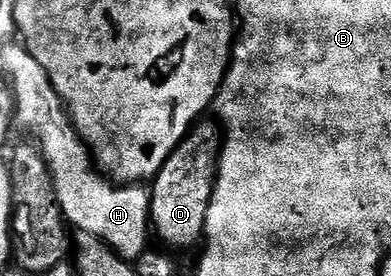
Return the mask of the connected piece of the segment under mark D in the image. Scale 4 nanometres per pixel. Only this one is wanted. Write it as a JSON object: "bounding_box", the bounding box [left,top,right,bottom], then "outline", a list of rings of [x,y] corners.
{"bounding_box":[149,120,223,250],"outline":[[[201,120],[167,156],[163,168],[151,182],[149,216],[152,229],[169,246],[185,250],[202,241],[207,208],[217,183],[217,160],[221,152],[223,130],[216,121]]]}

